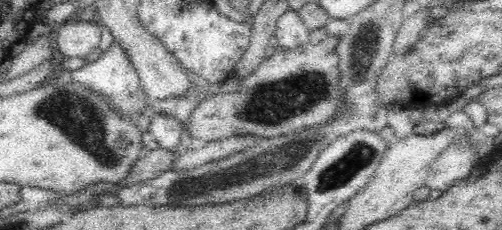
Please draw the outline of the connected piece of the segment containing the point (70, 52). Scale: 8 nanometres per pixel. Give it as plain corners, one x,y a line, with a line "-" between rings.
70,20
57,31
56,54
61,58
85,58
99,47
100,27
95,21

